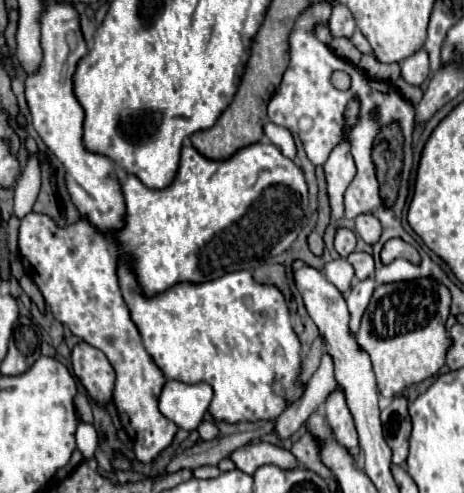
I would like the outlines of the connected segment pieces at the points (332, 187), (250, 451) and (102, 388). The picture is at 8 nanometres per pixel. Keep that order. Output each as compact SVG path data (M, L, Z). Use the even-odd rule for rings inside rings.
M343 140L341 144L337 144L337 148L333 148L323 168L327 176L331 214L335 218L343 218L343 192L347 190L347 186L355 176L355 164L349 152L349 140Z
M267 442L245 444L245 446L237 448L229 458L245 474L253 474L259 466L265 466L265 464L275 464L275 466L285 468L285 470L297 466L297 460L295 460L295 456L291 452L287 452L287 450L279 448L279 446L267 444Z
M85 342L77 344L73 348L73 372L97 406L105 408L113 400L115 370L101 350Z

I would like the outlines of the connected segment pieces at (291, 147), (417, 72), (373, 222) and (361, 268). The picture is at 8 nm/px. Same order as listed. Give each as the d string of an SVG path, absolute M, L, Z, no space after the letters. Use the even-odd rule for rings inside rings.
M269 122L269 124L265 126L265 136L269 138L269 142L271 142L273 146L277 146L279 150L283 150L283 154L285 154L287 158L295 160L297 150L295 150L295 142L288 129Z
M419 50L413 56L405 58L401 62L401 76L403 76L403 80L407 84L421 86L427 80L427 76L429 76L429 58L427 58L427 52Z
M369 214L357 216L355 218L355 228L357 228L357 234L367 244L377 244L377 240L381 238L381 222L375 216L369 216Z
M352 252L348 258L348 262L354 267L355 276L359 280L367 278L367 276L373 276L373 270L375 270L375 262L373 262L373 256L365 252Z

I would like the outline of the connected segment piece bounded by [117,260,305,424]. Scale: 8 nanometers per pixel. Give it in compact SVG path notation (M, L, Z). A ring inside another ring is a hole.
M127 260L119 264L117 274L145 350L153 356L155 364L167 378L181 382L205 382L213 388L209 414L215 424L275 420L289 404L293 404L293 400L297 400L297 396L301 396L301 392L305 392L305 386L299 382L303 362L301 342L289 322L289 308L277 286L257 284L247 270L241 270L205 284L177 284L155 298L145 298L137 288Z

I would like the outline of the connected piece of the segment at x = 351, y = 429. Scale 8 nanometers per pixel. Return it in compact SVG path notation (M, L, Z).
M341 388L333 390L325 402L325 416L327 424L339 444L343 444L355 458L359 458L359 442L357 442L357 430L353 424L353 416L345 404L345 394Z

